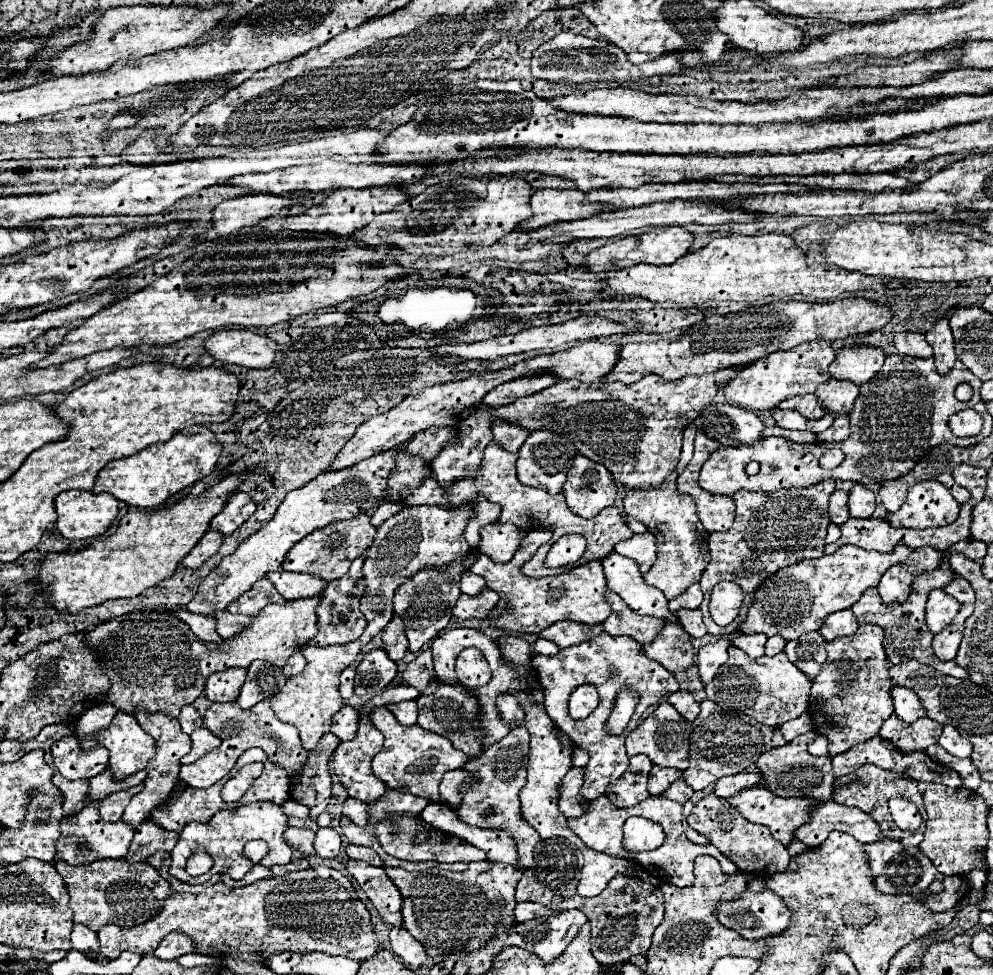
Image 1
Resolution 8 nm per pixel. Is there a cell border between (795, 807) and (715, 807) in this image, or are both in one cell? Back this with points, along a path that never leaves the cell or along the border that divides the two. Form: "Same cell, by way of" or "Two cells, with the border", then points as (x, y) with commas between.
Two cells, with the border (728, 800), (728, 803), (731, 803), (739, 810), (739, 814), (743, 818), (746, 818), (753, 824), (767, 826), (771, 834), (787, 848)

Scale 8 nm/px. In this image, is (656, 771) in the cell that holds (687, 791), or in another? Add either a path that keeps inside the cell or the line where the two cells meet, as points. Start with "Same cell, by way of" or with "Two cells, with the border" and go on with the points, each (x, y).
Two cells, with the border (662, 795), (675, 780), (682, 777)

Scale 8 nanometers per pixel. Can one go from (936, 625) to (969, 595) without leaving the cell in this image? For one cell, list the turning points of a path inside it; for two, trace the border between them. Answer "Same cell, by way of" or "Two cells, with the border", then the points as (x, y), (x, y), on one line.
Two cells, with the border (944, 588), (948, 595), (953, 596), (962, 605)

